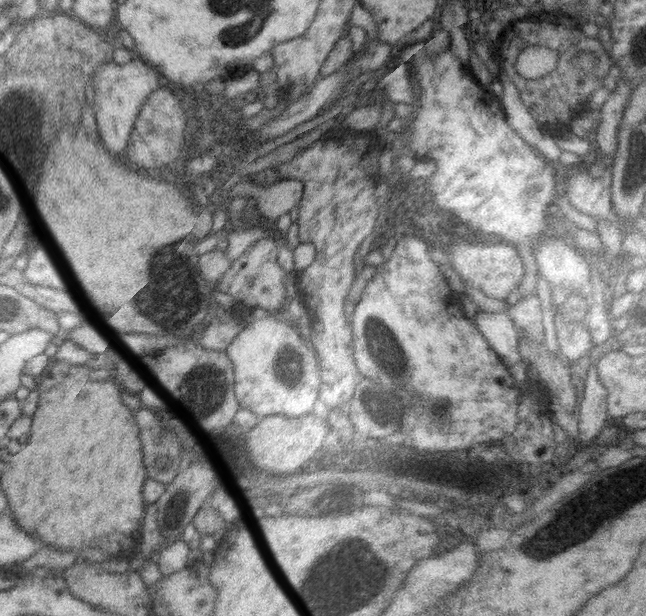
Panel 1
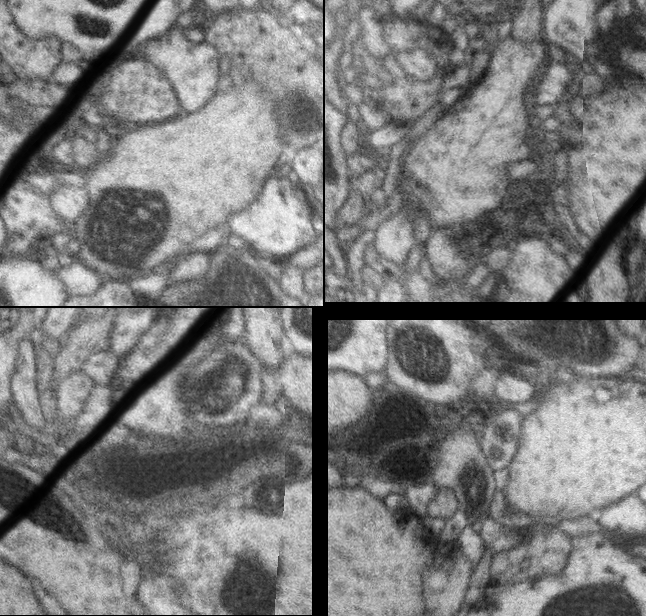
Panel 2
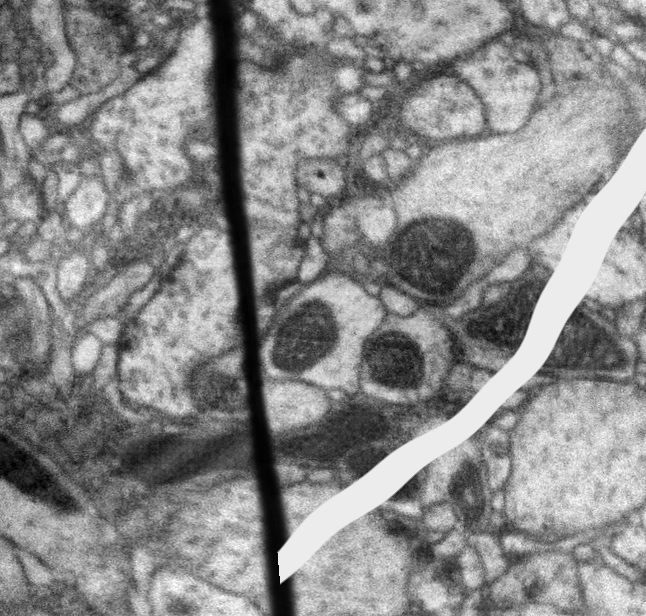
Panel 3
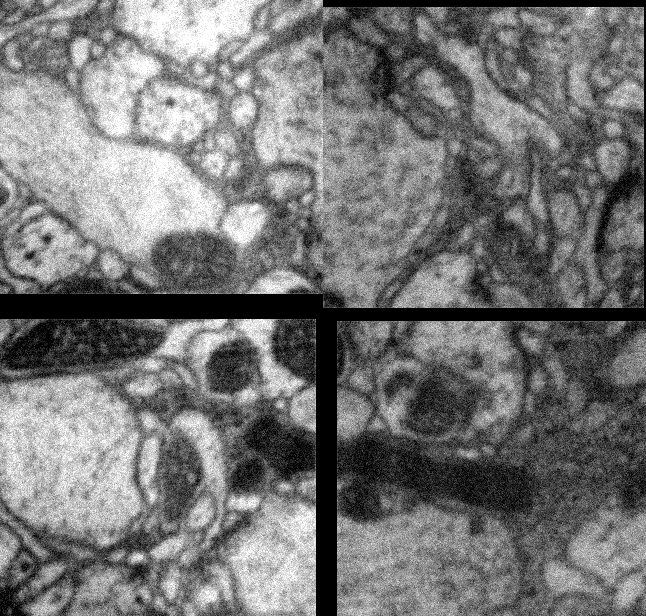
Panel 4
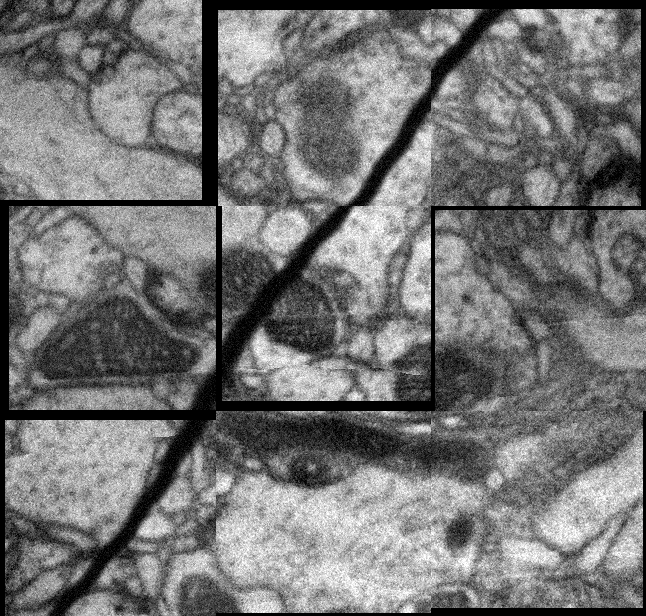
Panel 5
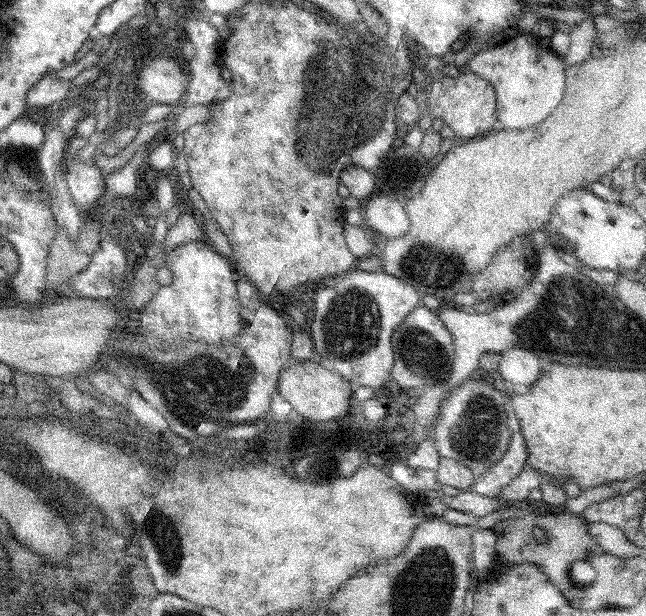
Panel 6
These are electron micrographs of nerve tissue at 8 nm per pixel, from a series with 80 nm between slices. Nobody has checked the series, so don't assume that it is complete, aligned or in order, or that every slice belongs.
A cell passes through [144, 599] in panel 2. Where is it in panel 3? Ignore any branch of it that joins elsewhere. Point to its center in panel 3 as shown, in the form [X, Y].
[194, 613]

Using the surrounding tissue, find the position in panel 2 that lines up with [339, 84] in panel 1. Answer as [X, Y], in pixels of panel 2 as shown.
[639, 63]

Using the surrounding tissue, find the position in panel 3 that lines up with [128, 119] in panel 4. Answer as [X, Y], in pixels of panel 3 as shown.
[489, 116]

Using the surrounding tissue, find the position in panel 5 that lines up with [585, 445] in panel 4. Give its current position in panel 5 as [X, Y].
[560, 416]

